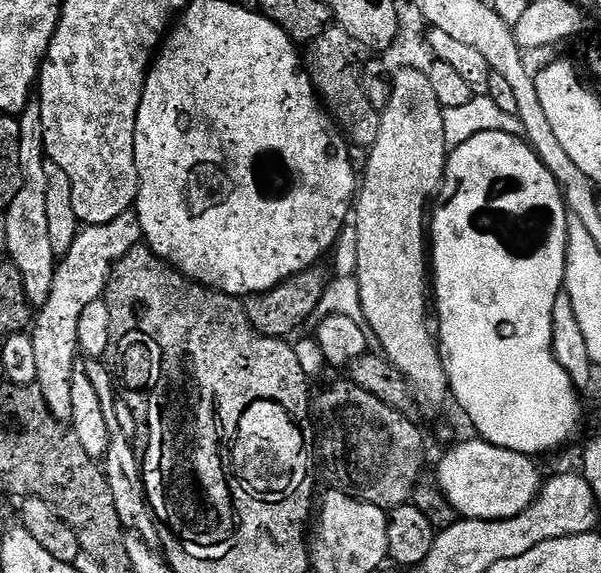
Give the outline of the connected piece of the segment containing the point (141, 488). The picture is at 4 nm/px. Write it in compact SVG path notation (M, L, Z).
M93 358L88 363L89 365L84 365L83 371L87 378L90 379L90 384L93 385L99 396L99 403L103 408L107 430L110 434L110 442L103 457L103 467L105 469L105 477L107 478L107 486L111 486L111 494L115 498L115 511L119 514L119 522L124 526L126 533L138 536L149 545L160 545L163 536L157 533L159 524L154 517L153 509L149 506L149 499L145 493L145 483L141 477L142 457L135 454L131 437L123 434L123 426L119 426L119 417L115 414L119 397L117 397L116 390L113 389L113 380L115 384L114 373L100 359Z

